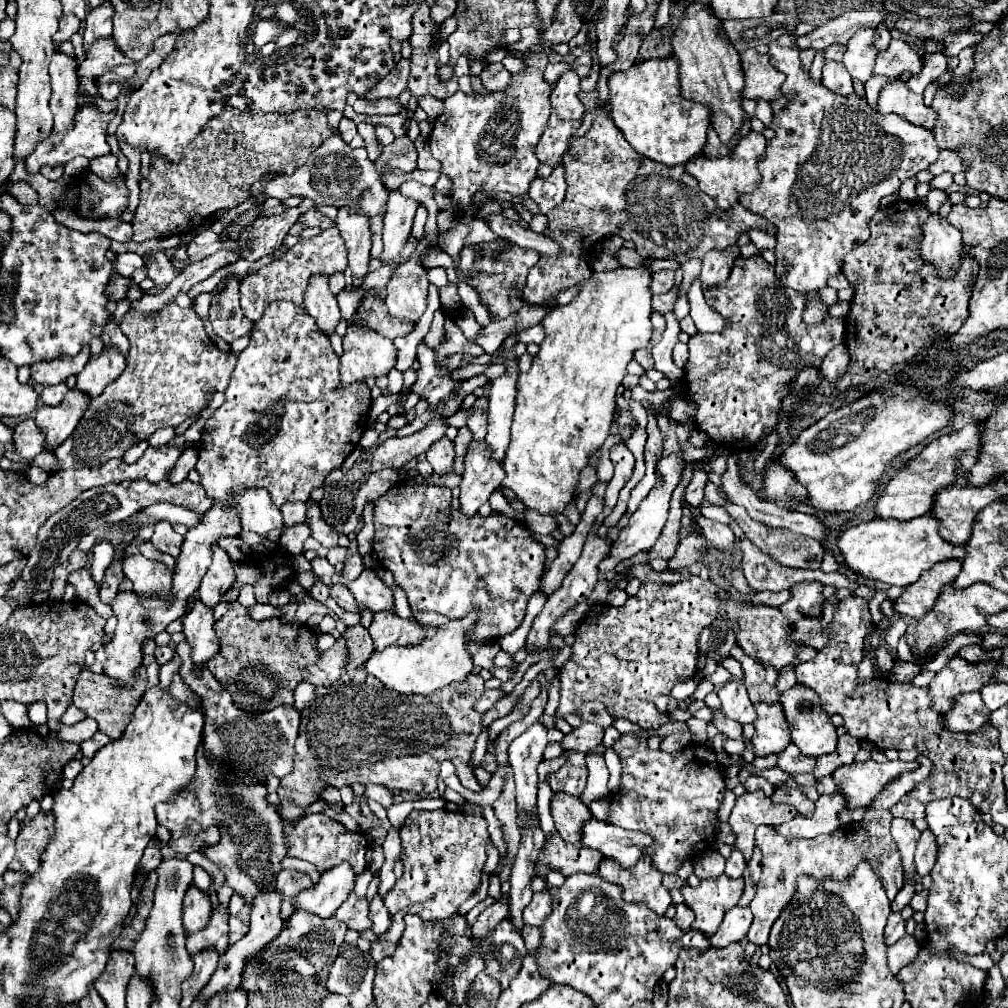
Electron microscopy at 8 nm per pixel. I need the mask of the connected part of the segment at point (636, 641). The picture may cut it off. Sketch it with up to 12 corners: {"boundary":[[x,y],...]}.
{"boundary":[[691,576],[591,606],[557,718],[585,702],[645,730],[693,676],[729,592]]}

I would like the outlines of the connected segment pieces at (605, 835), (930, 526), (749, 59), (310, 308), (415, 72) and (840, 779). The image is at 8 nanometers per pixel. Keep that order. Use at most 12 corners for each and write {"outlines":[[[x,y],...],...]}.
{"outlines":[[[591,818],[583,846],[633,868],[653,838]],[[937,518],[871,520],[845,530],[845,564],[909,586],[965,546]],[[745,50],[745,98],[771,102],[785,76],[767,54]],[[325,276],[305,290],[305,310],[331,336],[341,320]],[[425,2],[413,16],[409,38],[411,76],[417,100],[439,100],[458,90],[458,77],[437,78],[439,26]],[[875,760],[833,772],[849,810],[867,808],[917,762]]]}

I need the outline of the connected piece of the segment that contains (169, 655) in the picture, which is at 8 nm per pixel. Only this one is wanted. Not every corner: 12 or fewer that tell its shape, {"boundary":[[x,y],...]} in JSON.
{"boundary":[[169,646],[157,647],[154,652],[160,666],[174,658],[175,650]]}

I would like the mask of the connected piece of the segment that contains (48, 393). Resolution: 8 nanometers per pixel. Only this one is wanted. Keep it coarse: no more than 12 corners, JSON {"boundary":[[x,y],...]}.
{"boundary":[[63,382],[45,386],[41,400],[47,406],[57,406],[69,388]]}

